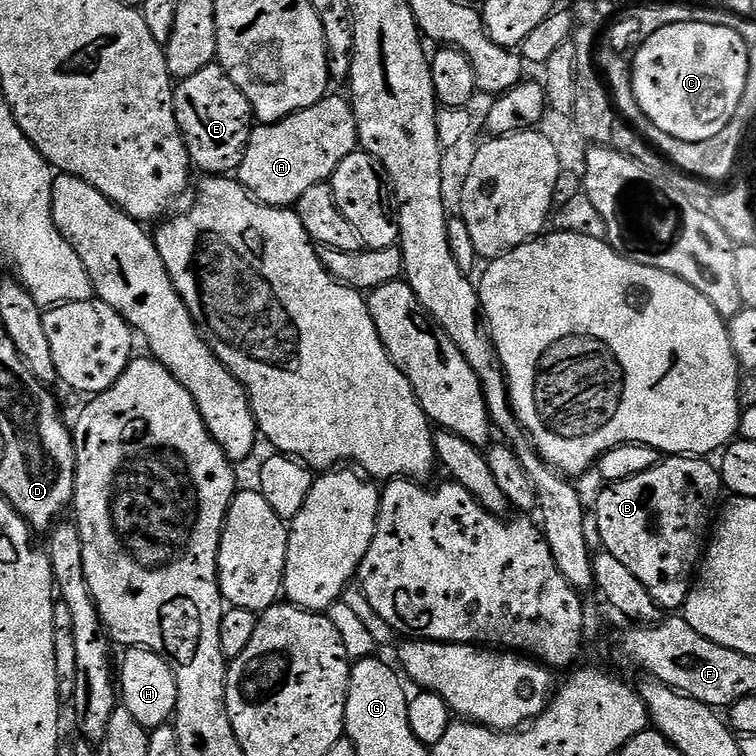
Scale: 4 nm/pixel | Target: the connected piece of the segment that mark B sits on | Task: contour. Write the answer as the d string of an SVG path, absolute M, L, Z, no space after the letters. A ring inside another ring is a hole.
M668 456L634 478L604 486L596 500L594 526L598 534L602 534L603 551L614 554L618 562L625 564L626 570L630 570L630 574L634 574L634 578L638 578L638 582L642 582L642 586L650 590L650 598L658 602L661 610L683 609L706 548L706 537L709 535L714 513L721 503L720 473L715 463L708 463L712 462L695 456Z

